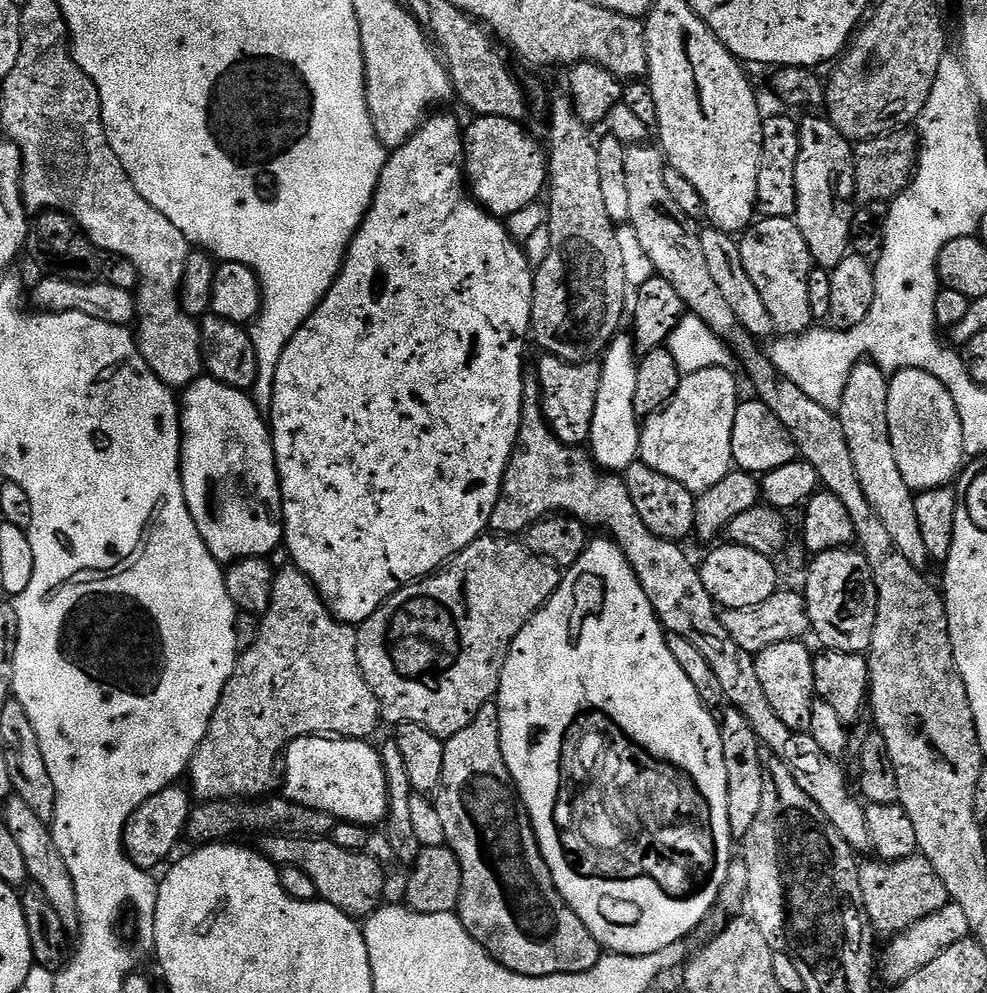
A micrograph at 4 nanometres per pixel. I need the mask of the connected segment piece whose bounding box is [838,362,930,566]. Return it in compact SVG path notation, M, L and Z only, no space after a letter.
M871 362L856 364L846 382L838 415L846 434L846 442L850 446L850 458L854 458L858 482L876 512L876 517L880 519L882 526L886 526L886 534L890 534L894 546L898 546L898 550L902 550L902 554L906 554L912 564L924 566L924 563L929 563L930 557L922 542L914 493L906 486L898 470L898 462L894 462L894 446L888 433L888 382L889 377L878 365Z

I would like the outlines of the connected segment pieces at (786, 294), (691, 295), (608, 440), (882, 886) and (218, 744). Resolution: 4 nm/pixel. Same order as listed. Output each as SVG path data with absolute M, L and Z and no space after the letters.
M770 216L755 221L739 237L742 266L754 282L766 310L770 314L775 331L780 334L799 334L813 327L812 299L808 289L809 280L813 279L814 261L798 230L795 219L787 216Z
M647 143L634 144L624 148L624 168L626 176L627 193L629 194L629 218L627 223L632 226L632 232L636 235L636 240L640 243L640 248L644 251L644 256L650 263L656 267L655 275L666 282L670 282L681 298L683 307L691 315L697 316L715 336L731 344L732 328L737 327L736 315L734 310L730 310L730 302L718 290L718 282L710 278L710 270L706 266L706 258L702 254L699 235L683 220L676 216L680 212L680 204L672 197L672 192L668 189L668 180L664 177L664 168L666 172L666 157L659 147L650 148Z
M624 334L617 335L602 356L600 385L587 443L592 444L590 455L593 461L604 470L627 469L629 464L637 463L640 455L642 424L634 410L634 386L638 386L637 363L638 356L633 341L627 335L624 337Z
M923 854L887 863L879 858L871 858L857 867L860 883L860 903L866 913L866 920L880 932L895 934L904 932L922 918L942 910L950 903L950 897L942 878Z
M287 566L275 573L272 577L272 597L270 606L259 621L260 629L256 632L256 641L248 649L239 653L236 669L231 678L228 679L228 685L224 688L222 698L212 715L212 721L208 727L206 738L200 744L200 749L192 757L190 765L190 777L192 784L190 788L193 793L200 795L201 801L205 800L247 800L249 798L260 798L272 788L272 783L278 780L278 761L282 753L289 744L293 744L298 738L303 736L330 736L333 738L347 738L349 740L368 740L371 732L379 724L382 724L380 714L380 704L376 701L376 695L370 690L370 686L364 680L364 675L360 672L360 663L358 662L358 650L356 649L356 628L350 624L344 624L336 619L328 611L327 604L320 598L320 593L316 587L308 580L305 572L300 571L295 566Z

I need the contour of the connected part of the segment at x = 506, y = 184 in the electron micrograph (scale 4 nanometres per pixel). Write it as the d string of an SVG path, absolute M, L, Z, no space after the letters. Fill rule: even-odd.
M476 116L473 121L469 128L467 125L463 133L465 146L463 169L472 199L497 218L513 216L518 214L518 210L537 203L548 183L548 157L541 141L539 144L518 120L507 120L497 116Z

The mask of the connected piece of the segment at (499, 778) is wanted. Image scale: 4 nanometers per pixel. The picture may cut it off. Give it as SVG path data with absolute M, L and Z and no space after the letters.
M495 703L485 704L483 710L474 718L474 722L466 726L466 730L444 740L442 778L440 787L434 793L434 803L438 810L438 818L442 818L442 830L447 847L451 848L452 853L458 858L462 870L458 905L460 921L464 923L464 929L503 968L523 976L557 976L582 974L600 961L602 955L600 943L591 938L580 940L582 925L579 918L570 910L555 912L528 873L528 864L524 861L524 840L520 837L522 816L518 811L518 793L502 758L500 719Z

